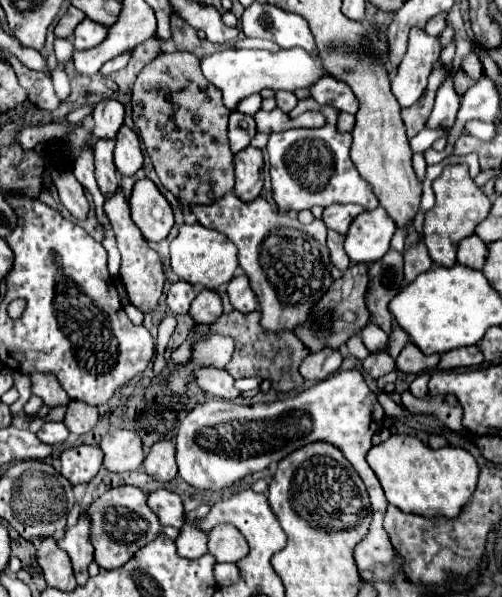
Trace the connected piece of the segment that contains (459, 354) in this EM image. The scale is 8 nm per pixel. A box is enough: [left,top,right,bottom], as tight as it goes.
[437,346,483,370]

